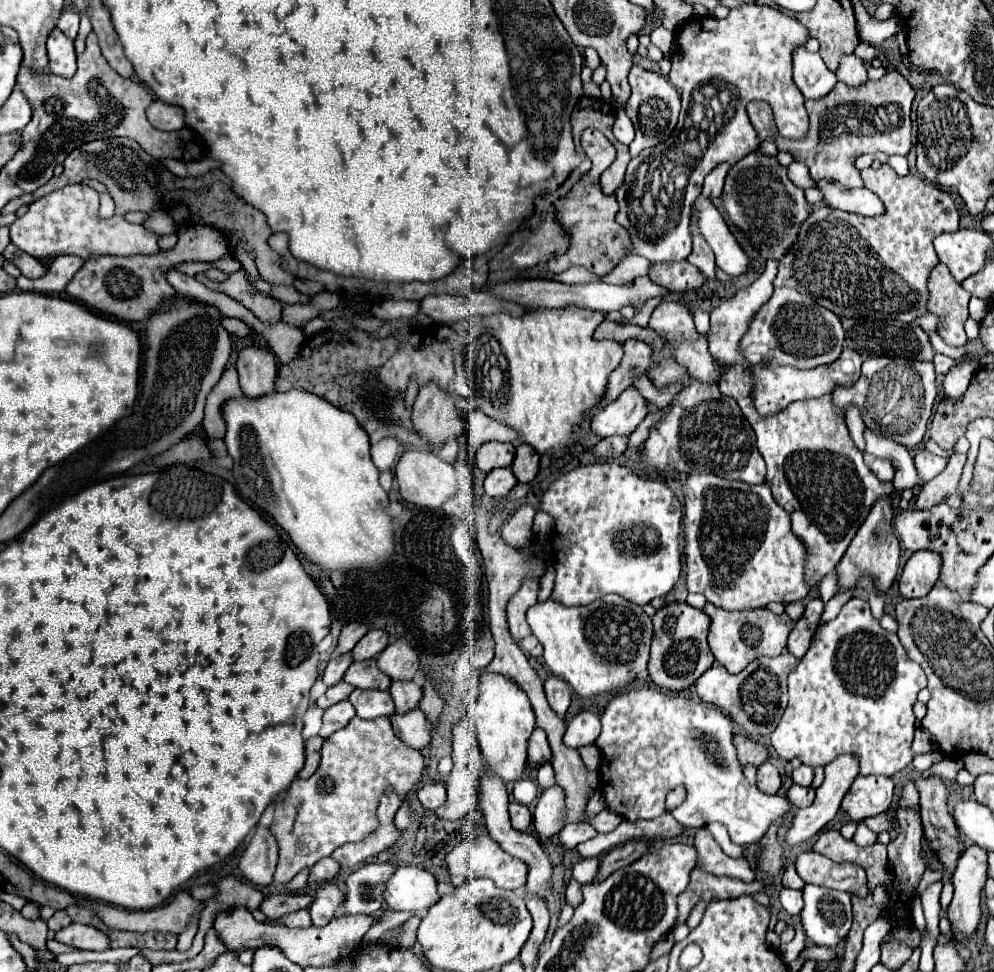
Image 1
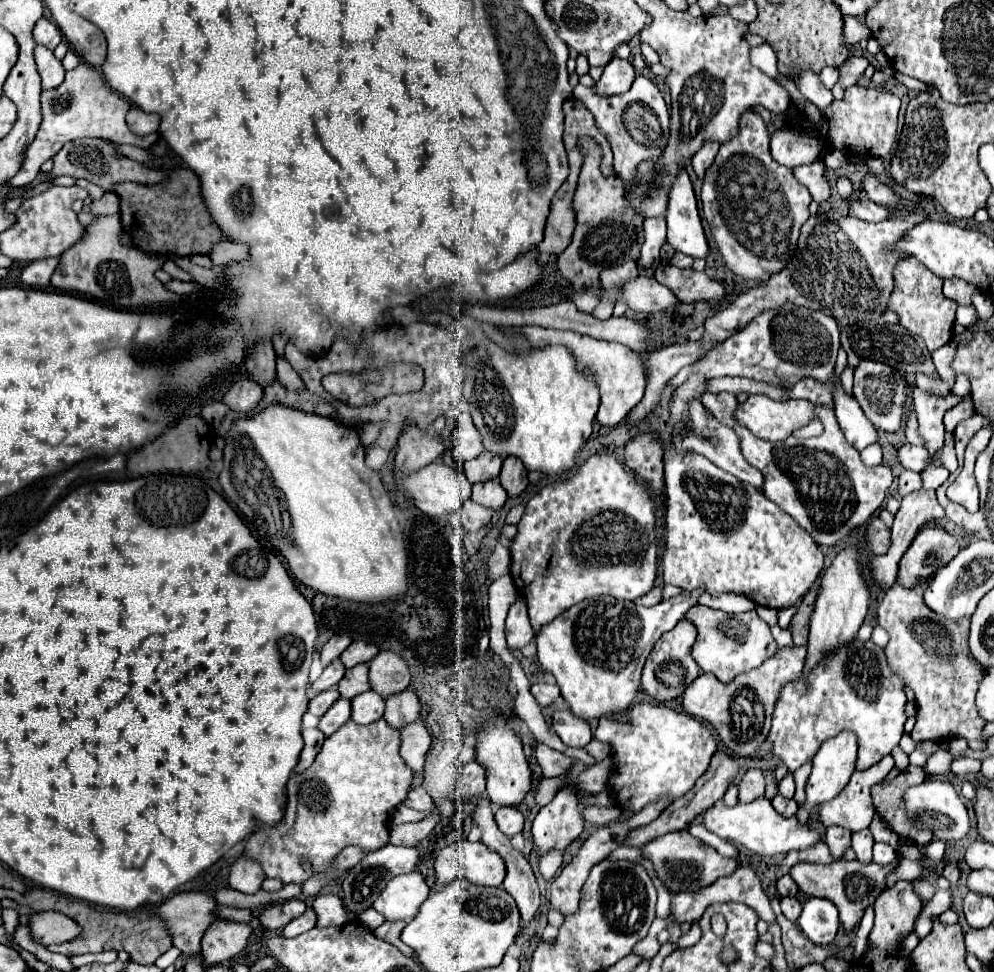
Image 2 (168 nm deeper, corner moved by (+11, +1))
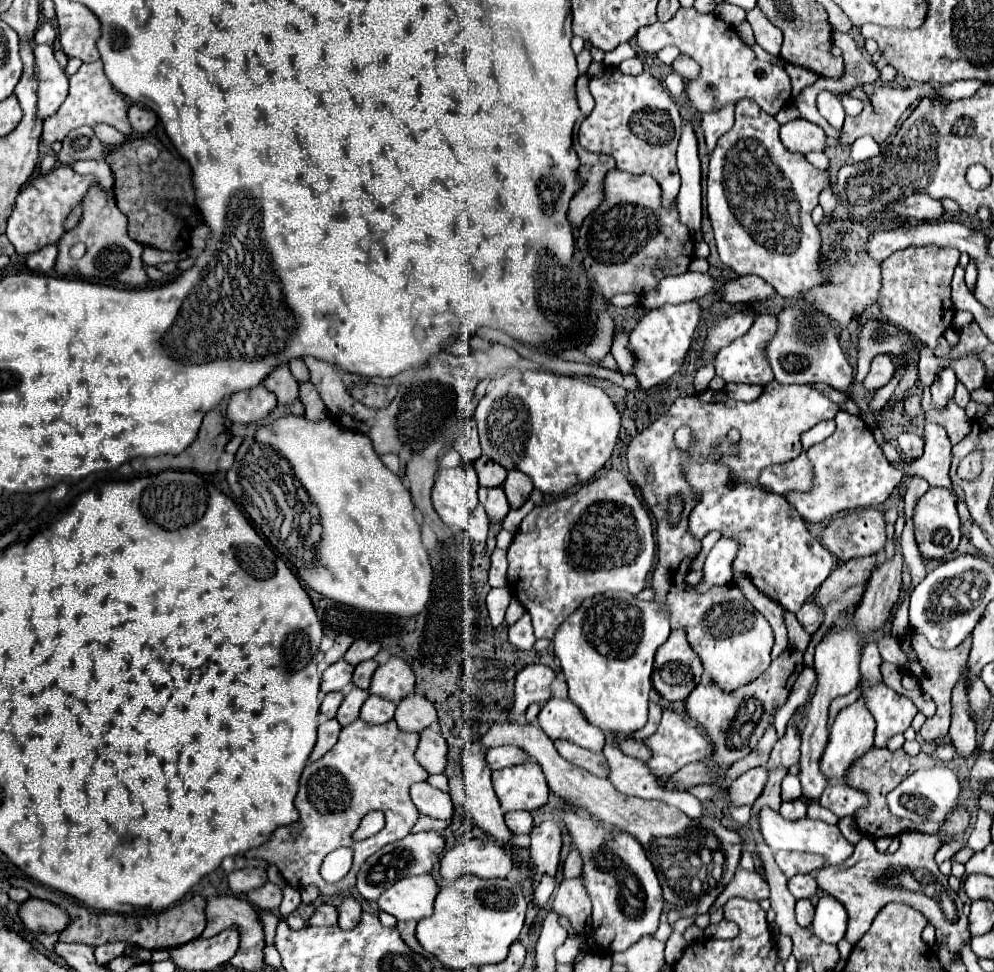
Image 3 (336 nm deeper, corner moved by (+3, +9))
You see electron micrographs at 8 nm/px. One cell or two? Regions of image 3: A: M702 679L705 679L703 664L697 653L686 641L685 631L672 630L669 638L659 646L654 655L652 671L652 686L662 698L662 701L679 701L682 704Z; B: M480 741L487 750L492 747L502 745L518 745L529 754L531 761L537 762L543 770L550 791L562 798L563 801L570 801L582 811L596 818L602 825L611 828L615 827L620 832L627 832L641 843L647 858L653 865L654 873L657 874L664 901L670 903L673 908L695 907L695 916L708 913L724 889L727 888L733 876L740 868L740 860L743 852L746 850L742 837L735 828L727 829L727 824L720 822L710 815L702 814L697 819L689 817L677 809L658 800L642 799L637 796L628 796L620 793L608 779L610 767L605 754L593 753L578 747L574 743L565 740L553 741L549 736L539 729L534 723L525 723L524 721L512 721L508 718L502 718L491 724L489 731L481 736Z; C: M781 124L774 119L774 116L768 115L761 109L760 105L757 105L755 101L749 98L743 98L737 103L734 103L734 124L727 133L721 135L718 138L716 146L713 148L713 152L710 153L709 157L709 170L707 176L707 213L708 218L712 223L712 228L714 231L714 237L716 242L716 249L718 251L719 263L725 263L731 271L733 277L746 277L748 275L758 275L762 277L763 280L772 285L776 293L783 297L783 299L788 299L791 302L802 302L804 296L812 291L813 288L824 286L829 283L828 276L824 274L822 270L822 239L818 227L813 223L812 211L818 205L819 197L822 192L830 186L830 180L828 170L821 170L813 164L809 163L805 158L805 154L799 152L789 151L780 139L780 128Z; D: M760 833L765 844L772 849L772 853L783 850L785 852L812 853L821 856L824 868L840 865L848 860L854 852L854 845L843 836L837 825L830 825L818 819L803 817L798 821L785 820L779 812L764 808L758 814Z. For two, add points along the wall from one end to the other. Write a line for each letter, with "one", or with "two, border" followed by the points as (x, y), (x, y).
A: one
B: two, border (554, 742), (556, 750), (566, 760), (582, 766), (596, 776), (607, 778)
C: one
D: one

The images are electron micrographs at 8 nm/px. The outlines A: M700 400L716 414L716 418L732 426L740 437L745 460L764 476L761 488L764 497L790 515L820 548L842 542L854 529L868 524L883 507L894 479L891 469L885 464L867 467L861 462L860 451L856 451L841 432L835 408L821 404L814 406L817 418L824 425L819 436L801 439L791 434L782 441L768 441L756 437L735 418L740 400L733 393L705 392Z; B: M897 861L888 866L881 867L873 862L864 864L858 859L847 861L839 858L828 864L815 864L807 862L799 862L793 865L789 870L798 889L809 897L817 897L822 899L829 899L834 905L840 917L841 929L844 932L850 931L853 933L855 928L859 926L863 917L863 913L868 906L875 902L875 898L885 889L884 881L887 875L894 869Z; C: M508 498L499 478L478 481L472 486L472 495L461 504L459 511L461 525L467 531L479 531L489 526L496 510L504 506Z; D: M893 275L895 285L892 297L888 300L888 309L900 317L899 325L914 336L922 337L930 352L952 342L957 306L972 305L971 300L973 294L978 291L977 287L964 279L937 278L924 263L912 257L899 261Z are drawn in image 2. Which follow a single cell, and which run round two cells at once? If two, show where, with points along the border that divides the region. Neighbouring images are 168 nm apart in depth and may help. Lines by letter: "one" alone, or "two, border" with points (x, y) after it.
A: one
B: one
C: two, border (470, 499), (472, 498), (495, 510)
D: two, border (944, 280), (941, 291), (957, 304)

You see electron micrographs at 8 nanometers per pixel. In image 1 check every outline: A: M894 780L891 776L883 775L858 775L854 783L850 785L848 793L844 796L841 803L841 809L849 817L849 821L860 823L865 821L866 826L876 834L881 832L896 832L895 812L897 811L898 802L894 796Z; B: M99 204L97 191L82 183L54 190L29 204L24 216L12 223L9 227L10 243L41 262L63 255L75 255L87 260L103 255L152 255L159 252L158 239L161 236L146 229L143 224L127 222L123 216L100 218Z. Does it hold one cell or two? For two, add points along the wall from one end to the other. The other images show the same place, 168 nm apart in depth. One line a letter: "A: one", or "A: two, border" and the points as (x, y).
A: two, border (893, 803), (885, 811), (869, 817), (865, 821)
B: one

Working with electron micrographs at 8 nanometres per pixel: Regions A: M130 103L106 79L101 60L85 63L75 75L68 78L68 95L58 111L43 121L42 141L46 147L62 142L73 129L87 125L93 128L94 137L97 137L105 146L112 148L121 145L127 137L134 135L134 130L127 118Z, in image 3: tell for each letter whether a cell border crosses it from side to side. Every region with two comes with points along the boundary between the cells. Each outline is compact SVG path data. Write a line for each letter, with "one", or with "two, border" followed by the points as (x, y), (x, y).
A: two, border (92, 127), (98, 122), (105, 122), (127, 136)

